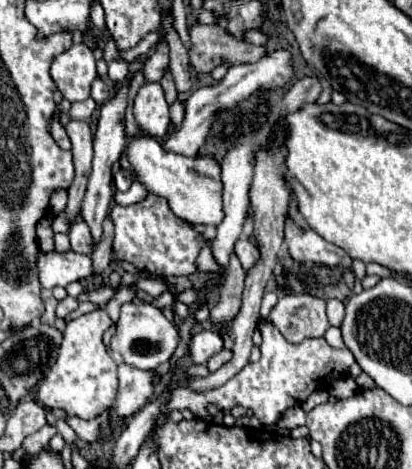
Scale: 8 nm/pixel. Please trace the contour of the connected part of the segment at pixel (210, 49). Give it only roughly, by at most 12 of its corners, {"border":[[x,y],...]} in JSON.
{"border":[[220,24],[190,28],[196,72],[256,62],[264,46],[232,38]]}

